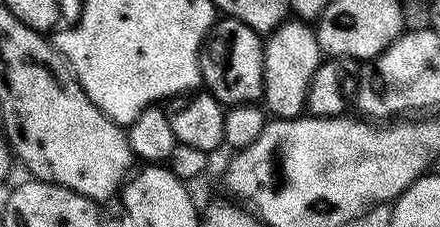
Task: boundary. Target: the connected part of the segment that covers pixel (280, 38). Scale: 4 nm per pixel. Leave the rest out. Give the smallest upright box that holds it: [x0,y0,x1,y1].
[261,20,324,118]

